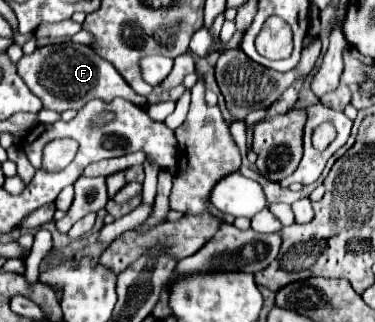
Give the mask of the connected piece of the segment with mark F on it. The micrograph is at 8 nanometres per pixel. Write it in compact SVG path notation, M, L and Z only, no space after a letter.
M64 42L64 44L36 48L34 54L22 56L16 68L18 68L20 78L42 100L46 110L54 110L54 112L64 112L70 108L78 110L92 98L110 102L116 96L130 100L132 104L138 104L140 108L148 106L146 96L132 92L132 88L128 86L128 82L124 82L124 78L116 72L116 68L108 64L108 60L94 54L92 48L86 44Z

